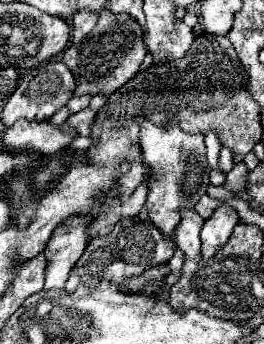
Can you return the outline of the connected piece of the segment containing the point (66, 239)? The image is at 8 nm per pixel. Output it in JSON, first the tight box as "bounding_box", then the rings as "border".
{"bounding_box":[44,218,88,290],"border":[[[70,218],[64,228],[60,226],[52,238],[48,240],[48,246],[44,250],[44,256],[48,258],[46,266],[46,280],[44,280],[44,290],[50,288],[64,288],[70,270],[82,256],[84,248],[88,244],[88,234],[86,234],[86,220],[84,218]]]}

